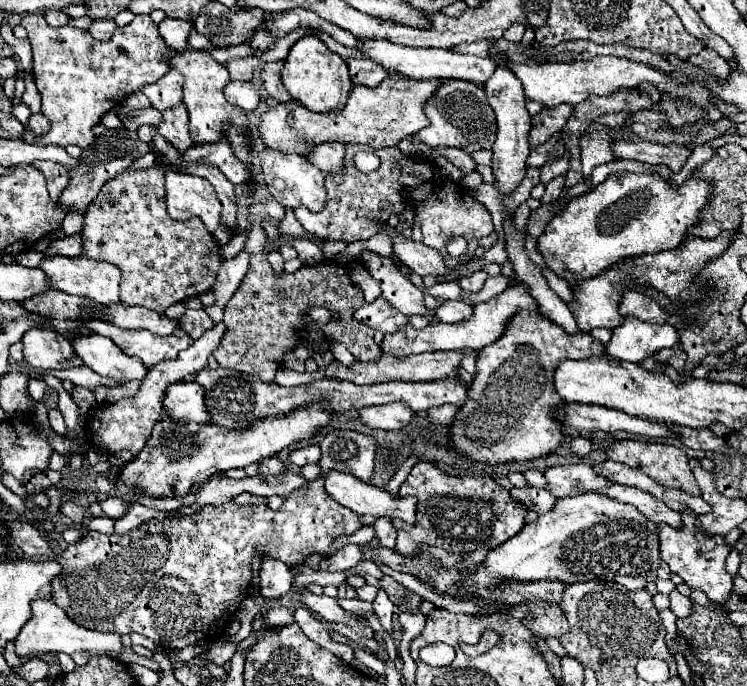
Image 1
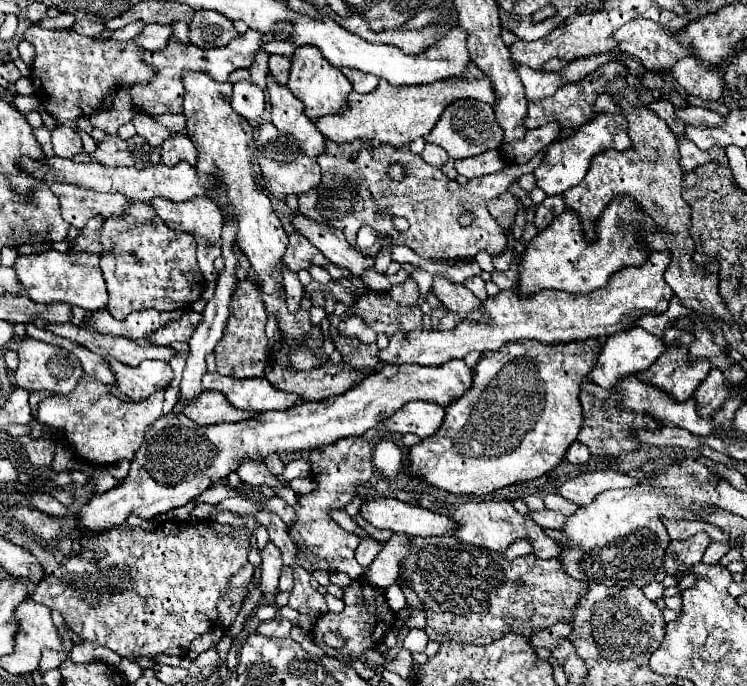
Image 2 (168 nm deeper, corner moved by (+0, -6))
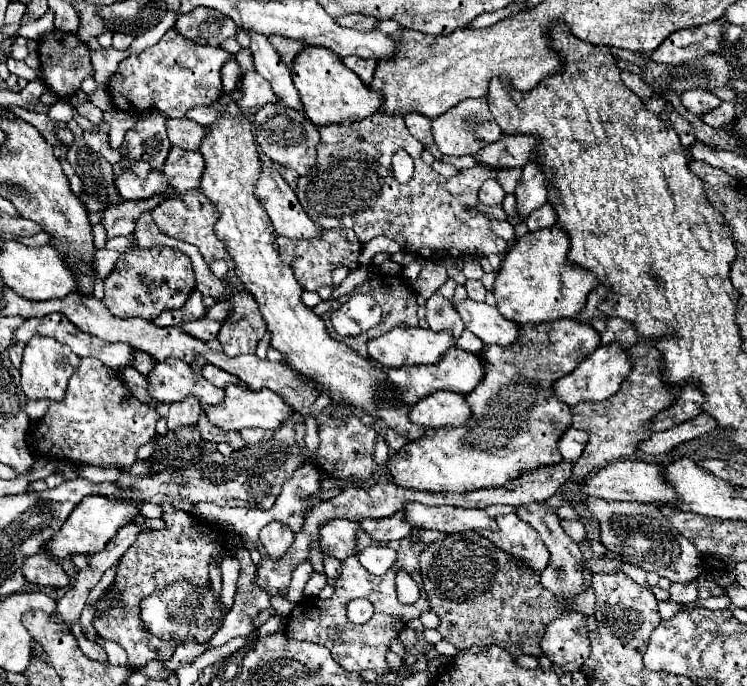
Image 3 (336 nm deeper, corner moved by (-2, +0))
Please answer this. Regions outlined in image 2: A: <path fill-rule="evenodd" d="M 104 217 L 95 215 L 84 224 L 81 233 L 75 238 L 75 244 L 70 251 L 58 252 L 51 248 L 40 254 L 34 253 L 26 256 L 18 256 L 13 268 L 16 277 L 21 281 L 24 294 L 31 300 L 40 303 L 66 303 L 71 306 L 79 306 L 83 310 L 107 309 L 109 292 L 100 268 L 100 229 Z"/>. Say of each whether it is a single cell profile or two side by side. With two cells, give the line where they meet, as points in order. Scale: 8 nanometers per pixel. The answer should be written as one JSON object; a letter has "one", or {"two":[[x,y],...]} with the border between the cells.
{"A":{"two":[[70,252],[84,251],[87,254],[99,255]]}}

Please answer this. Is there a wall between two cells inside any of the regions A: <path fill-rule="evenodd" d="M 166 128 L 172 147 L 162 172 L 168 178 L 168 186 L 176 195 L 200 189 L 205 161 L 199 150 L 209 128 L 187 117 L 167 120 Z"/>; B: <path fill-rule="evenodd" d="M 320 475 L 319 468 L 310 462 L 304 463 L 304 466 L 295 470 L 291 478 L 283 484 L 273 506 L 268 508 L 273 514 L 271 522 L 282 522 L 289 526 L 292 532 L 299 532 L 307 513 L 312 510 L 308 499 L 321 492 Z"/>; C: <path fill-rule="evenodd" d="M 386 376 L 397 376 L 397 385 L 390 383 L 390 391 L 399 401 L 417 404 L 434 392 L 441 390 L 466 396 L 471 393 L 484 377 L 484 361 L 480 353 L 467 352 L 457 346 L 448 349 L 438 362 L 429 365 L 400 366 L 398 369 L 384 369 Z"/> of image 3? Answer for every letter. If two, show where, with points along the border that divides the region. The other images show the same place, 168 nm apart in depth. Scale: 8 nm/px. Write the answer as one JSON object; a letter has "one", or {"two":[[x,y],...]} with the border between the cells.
{"A":{"two":[[172,146],[176,145],[182,149],[198,151]]},"B":"one","C":"one"}

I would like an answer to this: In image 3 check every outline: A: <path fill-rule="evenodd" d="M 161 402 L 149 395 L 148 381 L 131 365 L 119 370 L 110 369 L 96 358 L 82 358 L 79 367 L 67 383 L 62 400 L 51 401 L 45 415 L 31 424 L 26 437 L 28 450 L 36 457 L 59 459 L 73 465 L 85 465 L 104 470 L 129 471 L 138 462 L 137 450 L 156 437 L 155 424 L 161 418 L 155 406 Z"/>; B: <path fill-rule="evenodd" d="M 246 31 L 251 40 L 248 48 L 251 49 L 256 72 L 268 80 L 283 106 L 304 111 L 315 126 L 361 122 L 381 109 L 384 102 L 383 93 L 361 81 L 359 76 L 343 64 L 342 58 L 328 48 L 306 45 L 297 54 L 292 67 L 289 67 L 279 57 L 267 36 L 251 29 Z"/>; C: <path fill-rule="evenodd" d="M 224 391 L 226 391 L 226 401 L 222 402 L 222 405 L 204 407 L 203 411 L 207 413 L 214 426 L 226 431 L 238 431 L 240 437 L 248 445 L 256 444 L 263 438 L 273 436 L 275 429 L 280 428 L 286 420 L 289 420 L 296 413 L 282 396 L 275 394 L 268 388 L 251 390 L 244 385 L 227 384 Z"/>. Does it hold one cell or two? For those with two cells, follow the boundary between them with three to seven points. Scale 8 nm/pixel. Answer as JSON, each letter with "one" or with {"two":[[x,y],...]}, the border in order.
{"A":{"two":[[120,371],[121,379],[126,387],[139,400],[149,403],[154,408]]},"B":{"two":[[292,67],[292,83],[303,110]]},"C":{"two":[[274,430],[247,426],[242,427],[238,431]]}}

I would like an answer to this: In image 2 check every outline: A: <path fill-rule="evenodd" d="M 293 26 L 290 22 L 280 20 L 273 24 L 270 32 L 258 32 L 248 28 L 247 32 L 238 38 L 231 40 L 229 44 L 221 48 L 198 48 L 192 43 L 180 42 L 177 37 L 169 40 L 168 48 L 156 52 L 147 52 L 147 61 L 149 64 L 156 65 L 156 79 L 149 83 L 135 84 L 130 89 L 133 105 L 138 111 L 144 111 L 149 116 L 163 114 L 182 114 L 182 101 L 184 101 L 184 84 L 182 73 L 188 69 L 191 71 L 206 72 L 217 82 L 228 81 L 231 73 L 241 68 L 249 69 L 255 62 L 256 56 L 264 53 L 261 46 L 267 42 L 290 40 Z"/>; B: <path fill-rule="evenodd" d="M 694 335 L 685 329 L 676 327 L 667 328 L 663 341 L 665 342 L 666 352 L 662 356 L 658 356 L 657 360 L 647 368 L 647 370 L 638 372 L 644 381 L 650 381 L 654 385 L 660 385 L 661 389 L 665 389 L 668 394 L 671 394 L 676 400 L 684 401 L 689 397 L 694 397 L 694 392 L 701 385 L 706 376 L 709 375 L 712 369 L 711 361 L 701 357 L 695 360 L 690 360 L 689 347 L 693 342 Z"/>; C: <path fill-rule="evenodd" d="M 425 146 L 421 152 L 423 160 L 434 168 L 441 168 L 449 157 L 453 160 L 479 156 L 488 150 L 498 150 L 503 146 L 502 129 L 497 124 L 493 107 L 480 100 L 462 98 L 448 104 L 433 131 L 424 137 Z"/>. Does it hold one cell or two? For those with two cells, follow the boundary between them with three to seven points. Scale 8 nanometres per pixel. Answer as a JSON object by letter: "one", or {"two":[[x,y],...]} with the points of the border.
{"A":"one","B":"one","C":{"two":[[425,143],[430,142],[438,145],[449,156]]}}

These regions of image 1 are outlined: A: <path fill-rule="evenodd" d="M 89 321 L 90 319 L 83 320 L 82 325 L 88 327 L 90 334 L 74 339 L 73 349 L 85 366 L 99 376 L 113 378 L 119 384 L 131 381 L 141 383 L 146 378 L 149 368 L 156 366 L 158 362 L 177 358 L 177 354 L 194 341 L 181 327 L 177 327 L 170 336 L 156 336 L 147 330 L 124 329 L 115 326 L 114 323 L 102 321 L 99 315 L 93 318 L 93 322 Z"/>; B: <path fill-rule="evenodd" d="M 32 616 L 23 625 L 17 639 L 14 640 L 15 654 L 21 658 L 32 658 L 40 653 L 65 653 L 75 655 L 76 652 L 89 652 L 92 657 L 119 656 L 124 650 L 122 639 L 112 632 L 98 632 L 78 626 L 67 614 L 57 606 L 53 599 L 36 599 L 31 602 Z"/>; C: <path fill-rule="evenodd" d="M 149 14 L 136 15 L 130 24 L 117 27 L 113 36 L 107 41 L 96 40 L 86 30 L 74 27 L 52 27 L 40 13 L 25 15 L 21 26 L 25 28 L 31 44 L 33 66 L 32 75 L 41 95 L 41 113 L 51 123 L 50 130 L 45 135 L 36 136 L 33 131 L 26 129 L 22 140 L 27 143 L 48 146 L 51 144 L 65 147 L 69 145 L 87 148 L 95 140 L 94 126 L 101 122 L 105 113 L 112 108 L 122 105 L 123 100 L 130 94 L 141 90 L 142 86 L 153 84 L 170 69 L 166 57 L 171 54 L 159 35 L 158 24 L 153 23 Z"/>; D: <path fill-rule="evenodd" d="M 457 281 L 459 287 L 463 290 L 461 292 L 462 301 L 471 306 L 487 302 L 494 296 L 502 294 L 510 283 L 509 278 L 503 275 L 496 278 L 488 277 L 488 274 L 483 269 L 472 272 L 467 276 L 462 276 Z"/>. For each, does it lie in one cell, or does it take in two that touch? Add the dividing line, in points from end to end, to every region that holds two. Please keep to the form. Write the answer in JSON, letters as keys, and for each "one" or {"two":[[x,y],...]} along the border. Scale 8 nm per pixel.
{"A":{"two":[[90,333],[97,333],[108,337],[126,355],[137,357],[148,368]]},"B":"one","C":"one","D":{"two":[[488,277],[478,291],[463,291]]}}

